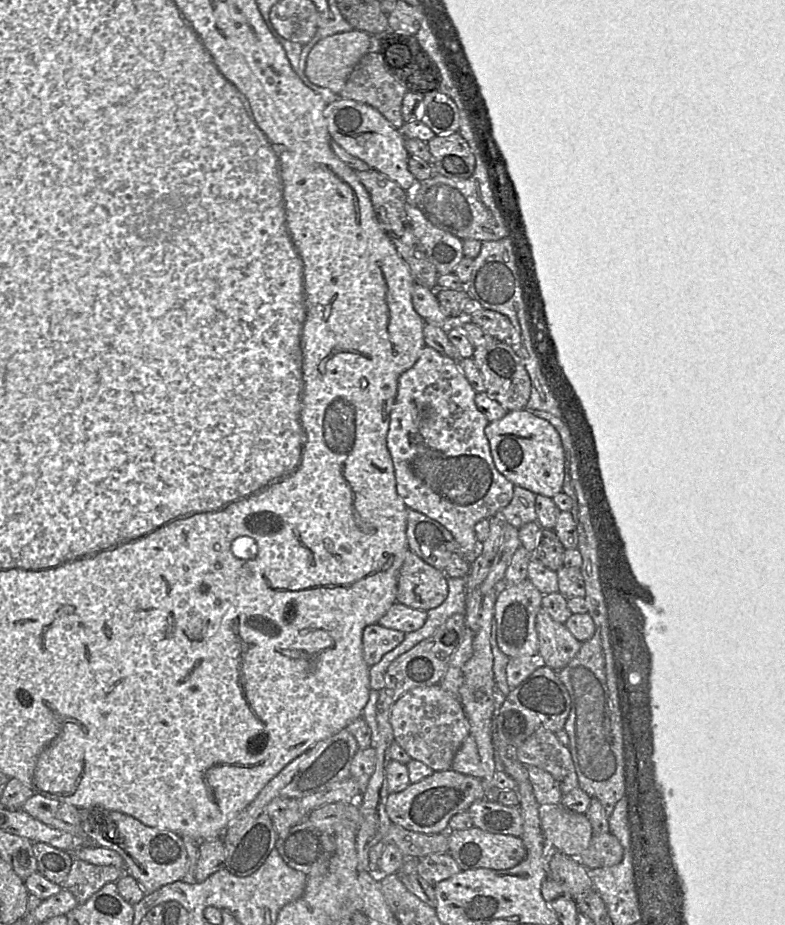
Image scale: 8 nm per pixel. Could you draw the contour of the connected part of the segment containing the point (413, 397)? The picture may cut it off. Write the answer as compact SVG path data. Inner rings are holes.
M425 345L415 364L402 373L398 379L397 394L390 412L389 427L386 436L387 449L391 456L394 468L396 491L405 506L407 509L420 512L443 525L458 543L460 555L465 557L470 563L474 560L474 554L479 553L478 549L480 542L478 542L475 535L475 525L483 519L495 517L501 509L506 507L513 497L513 489L515 486L496 469L493 463L489 441L485 435L485 427L489 424L489 421L478 410L475 404L476 394L477 393L460 370L457 361L442 356L436 350Z

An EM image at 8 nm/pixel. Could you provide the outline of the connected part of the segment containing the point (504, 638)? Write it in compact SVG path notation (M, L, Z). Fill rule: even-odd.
M528 579L513 585L502 585L494 606L497 644L508 657L533 656L538 653L536 617L542 609L543 594Z

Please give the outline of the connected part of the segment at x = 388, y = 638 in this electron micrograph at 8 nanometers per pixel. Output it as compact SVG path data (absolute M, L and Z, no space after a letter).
M372 624L365 627L362 635L363 657L371 667L377 664L382 657L398 646L405 637L405 633Z

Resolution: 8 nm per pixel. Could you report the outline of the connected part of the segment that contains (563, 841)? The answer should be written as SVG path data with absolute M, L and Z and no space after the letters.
M560 803L541 807L541 829L546 843L556 851L578 858L593 836L586 814L569 811Z

